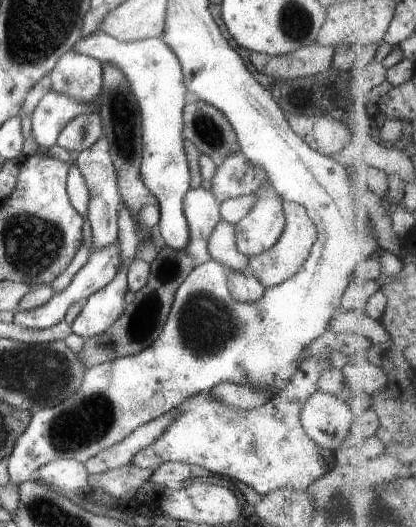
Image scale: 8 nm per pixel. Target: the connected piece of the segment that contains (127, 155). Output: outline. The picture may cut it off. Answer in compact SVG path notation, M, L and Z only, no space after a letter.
M101 63L101 66L100 93L102 95L96 112L100 116L103 135L106 137L109 155L116 171L119 198L121 203L126 205L129 213L136 215L142 207L156 205L156 198L144 187L140 179L139 167L142 159L140 109L124 73L112 63Z

